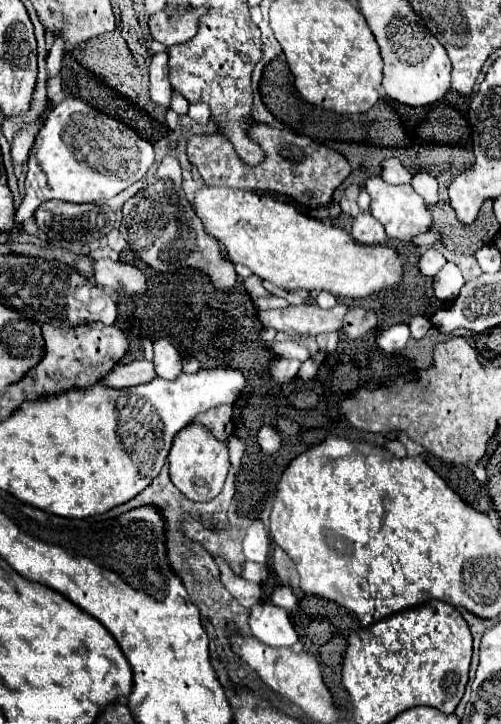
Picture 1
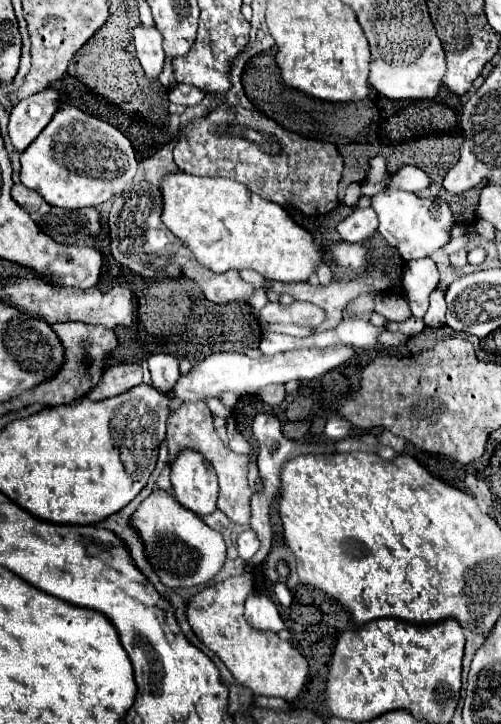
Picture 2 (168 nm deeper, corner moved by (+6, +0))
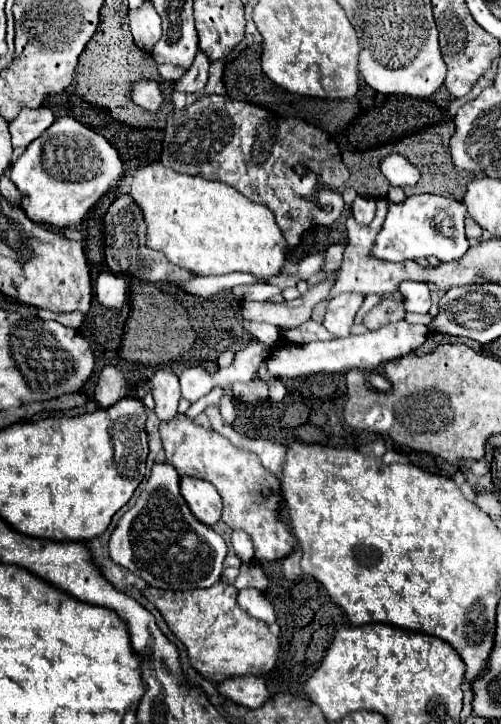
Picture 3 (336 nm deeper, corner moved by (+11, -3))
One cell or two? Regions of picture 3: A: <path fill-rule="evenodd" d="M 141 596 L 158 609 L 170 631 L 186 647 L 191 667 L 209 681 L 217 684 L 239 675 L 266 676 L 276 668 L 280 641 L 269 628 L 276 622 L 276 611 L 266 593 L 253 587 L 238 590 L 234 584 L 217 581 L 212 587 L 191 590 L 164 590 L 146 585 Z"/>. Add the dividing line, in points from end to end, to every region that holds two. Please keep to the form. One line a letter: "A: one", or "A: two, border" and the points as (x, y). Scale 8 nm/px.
A: two, border (238, 590), (236, 596), (237, 604), (248, 614), (259, 618), (268, 625)

